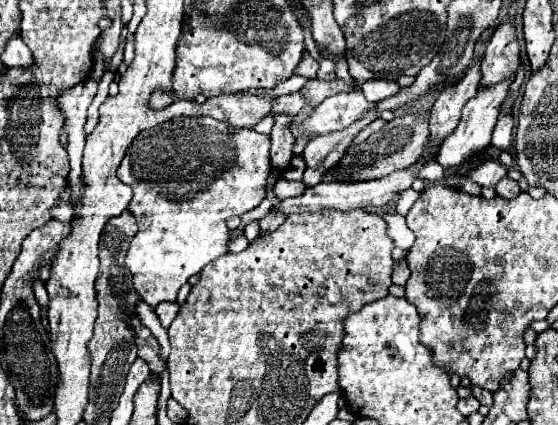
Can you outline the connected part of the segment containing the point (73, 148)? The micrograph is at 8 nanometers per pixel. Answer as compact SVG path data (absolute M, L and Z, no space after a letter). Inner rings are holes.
M86 79L84 83L78 83L70 91L64 91L58 101L64 111L64 129L68 131L68 155L70 155L70 175L68 185L72 189L72 199L78 197L78 191L82 191L82 149L84 149L84 123L86 123L86 111L98 91L98 83L92 79Z

